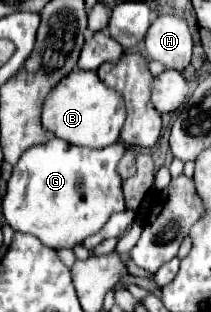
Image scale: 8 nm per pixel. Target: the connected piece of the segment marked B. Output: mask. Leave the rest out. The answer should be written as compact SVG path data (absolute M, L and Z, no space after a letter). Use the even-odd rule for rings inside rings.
M72 70L60 80L44 98L42 126L56 138L62 138L74 146L106 148L120 136L120 128L126 120L122 96L106 88L92 70Z

